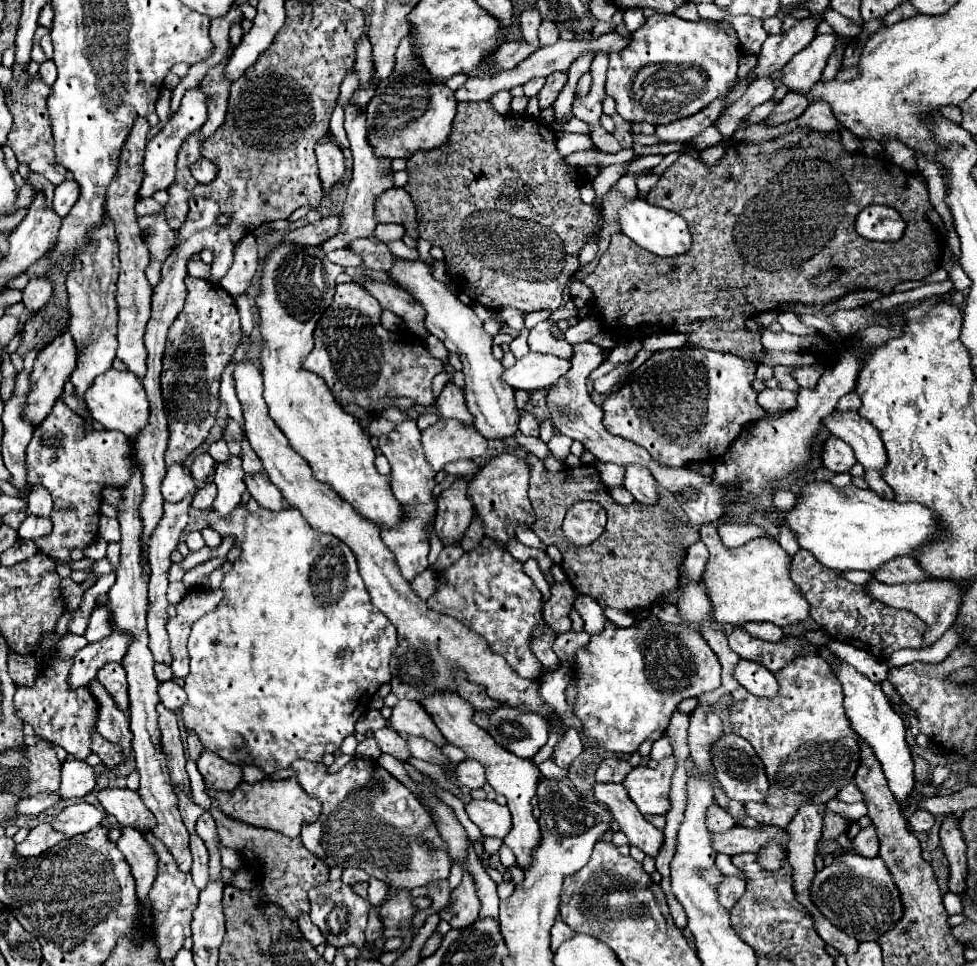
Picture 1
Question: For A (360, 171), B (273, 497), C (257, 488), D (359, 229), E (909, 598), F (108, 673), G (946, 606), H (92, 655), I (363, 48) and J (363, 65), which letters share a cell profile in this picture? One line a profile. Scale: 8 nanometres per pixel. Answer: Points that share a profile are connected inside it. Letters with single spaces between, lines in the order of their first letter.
A D
B C
E G
F
H
I J

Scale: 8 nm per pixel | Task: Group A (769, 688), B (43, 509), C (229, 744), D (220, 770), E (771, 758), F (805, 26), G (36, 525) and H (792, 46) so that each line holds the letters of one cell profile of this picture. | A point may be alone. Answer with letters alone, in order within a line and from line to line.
A
B
C
D
E
F H
G

